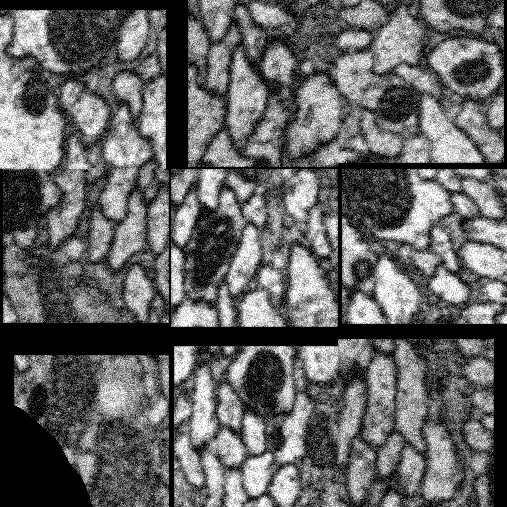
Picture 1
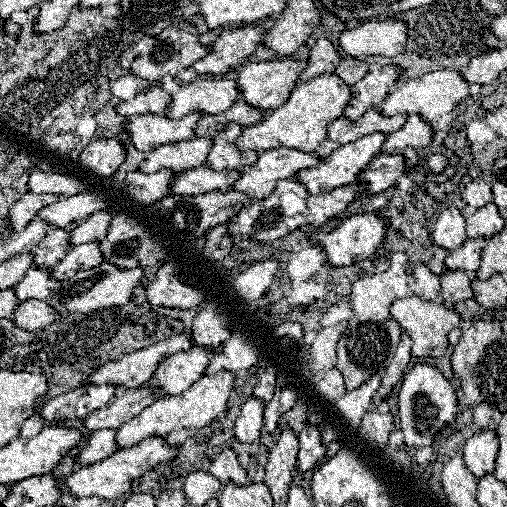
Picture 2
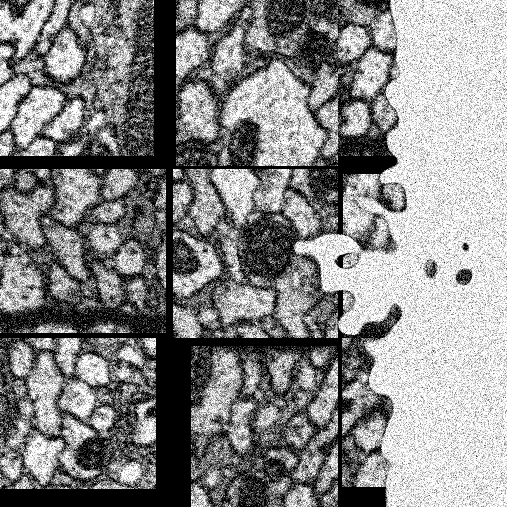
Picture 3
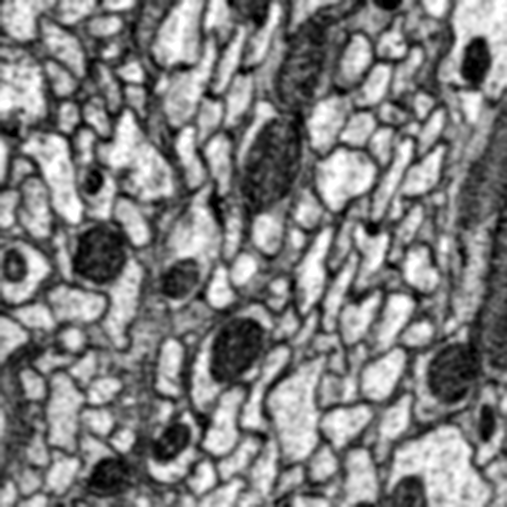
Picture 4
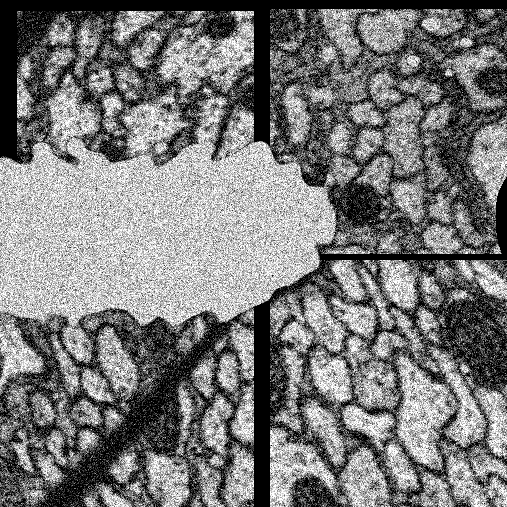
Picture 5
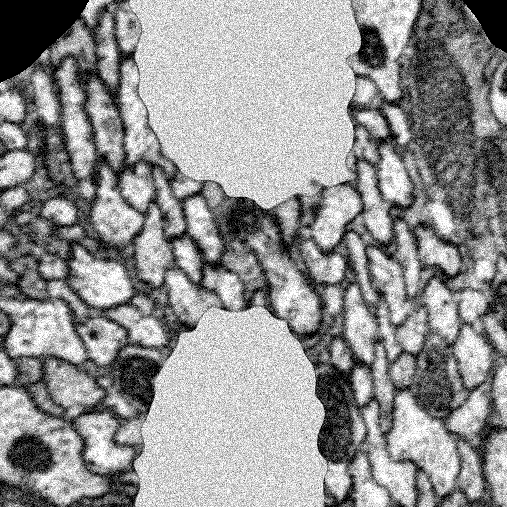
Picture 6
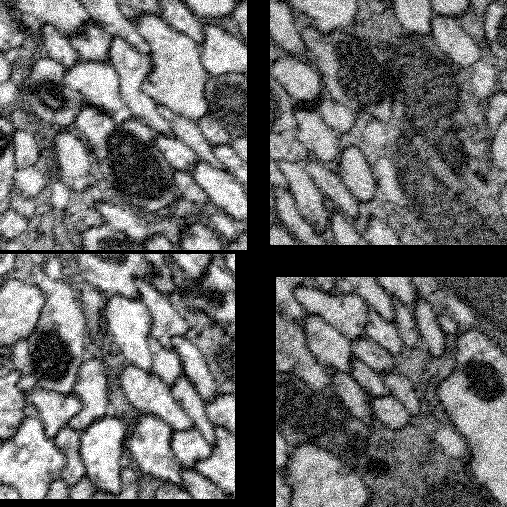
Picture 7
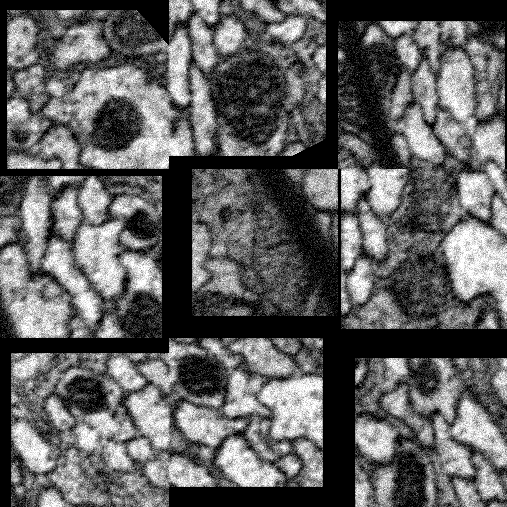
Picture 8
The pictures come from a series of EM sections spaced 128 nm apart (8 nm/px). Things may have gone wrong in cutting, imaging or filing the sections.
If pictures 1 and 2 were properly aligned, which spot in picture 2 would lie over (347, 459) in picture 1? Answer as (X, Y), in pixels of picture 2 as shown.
(67, 389)

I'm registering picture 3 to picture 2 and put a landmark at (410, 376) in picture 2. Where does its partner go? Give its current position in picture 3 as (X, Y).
(221, 277)

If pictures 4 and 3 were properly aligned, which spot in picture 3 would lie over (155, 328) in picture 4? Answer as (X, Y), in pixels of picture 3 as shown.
(320, 307)

